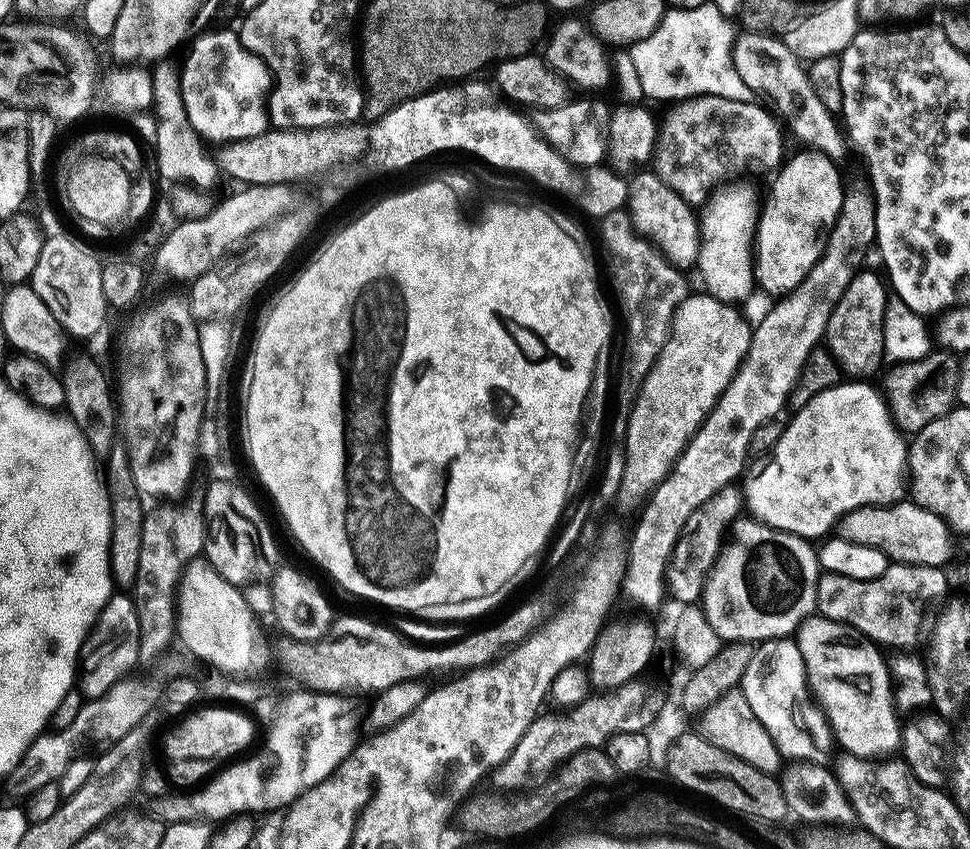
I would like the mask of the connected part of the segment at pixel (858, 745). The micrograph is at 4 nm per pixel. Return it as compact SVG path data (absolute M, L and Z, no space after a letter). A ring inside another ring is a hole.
M813 614L808 617L807 620L801 622L800 627L796 629L794 633L794 639L798 650L802 654L802 662L804 663L804 669L808 675L808 686L816 701L820 705L821 712L824 713L824 717L828 719L828 726L832 729L832 734L837 745L840 744L844 747L843 751L850 756L863 756L865 758L888 758L893 755L892 752L901 747L902 744L902 720L898 715L898 709L896 706L896 701L894 699L894 685L892 683L892 677L890 675L890 664L886 659L884 660L885 653L881 651L877 645L873 644L867 636L863 636L858 630L854 630L848 624L843 624L842 622L834 622L830 618L819 614Z

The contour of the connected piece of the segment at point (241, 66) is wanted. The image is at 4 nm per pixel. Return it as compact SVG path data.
M212 31L193 39L195 42L181 65L180 89L187 117L201 139L208 142L257 136L267 131L270 124L267 97L271 91L271 72L264 61L245 47L237 31Z

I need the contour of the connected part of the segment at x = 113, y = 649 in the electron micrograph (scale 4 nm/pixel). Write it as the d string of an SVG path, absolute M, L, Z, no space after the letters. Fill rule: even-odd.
M114 594L106 602L106 606L96 617L96 623L92 631L88 633L84 644L80 647L80 659L78 661L78 691L85 701L98 698L106 694L117 684L119 680L125 679L128 672L140 660L140 627L138 626L138 614L136 613L136 601L128 594Z

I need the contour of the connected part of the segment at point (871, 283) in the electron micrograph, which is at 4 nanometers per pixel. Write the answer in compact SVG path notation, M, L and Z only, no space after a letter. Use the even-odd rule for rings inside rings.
M857 271L856 277L850 282L850 286L846 286L842 298L838 298L838 302L830 314L828 329L824 332L826 347L836 359L836 363L840 365L841 373L848 375L849 372L852 375L849 377L852 378L872 378L868 376L874 375L876 371L879 373L881 371L880 363L885 363L886 360L884 354L884 315L886 314L890 292L885 281L881 277L880 280L872 272Z

